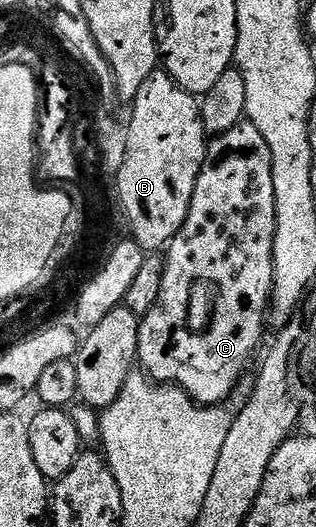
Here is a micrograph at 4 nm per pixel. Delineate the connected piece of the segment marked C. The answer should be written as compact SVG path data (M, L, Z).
M249 121L237 123L228 133L213 136L206 149L206 160L200 169L196 189L192 193L192 205L184 225L175 233L165 248L166 264L162 267L162 284L158 287L158 304L147 315L141 316L138 325L138 361L137 366L149 375L155 383L177 385L186 391L191 399L203 405L222 405L233 395L238 384L243 382L246 366L254 354L259 354L258 346L262 343L262 334L268 331L268 312L270 295L274 292L274 274L272 273L272 241L276 237L276 193L272 189L272 153L264 133L256 129Z

